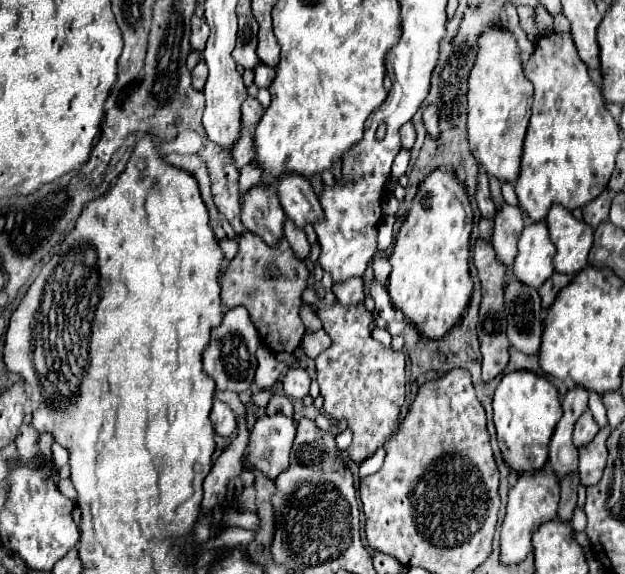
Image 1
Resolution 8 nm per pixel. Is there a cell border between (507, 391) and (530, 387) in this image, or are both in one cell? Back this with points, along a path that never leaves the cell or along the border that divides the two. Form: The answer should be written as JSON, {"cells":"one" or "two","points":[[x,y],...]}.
{"cells":"one","points":[[505,384]]}

